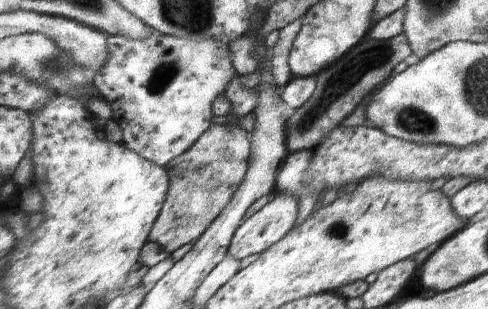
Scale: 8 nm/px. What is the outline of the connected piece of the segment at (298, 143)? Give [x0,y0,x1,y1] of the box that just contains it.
[287,31,412,152]

